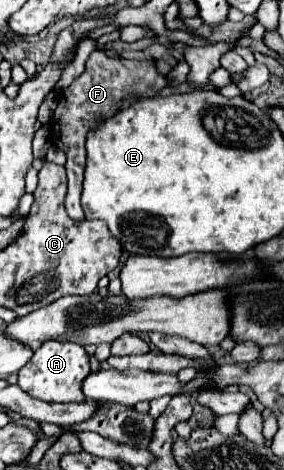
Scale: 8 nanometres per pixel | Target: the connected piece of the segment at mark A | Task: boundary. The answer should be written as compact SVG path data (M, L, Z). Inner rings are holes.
M44 342L40 346L32 360L18 372L18 386L26 394L40 398L44 402L60 402L60 404L70 404L70 402L84 402L82 394L82 380L90 374L90 362L88 354L82 346L72 344L72 342Z

